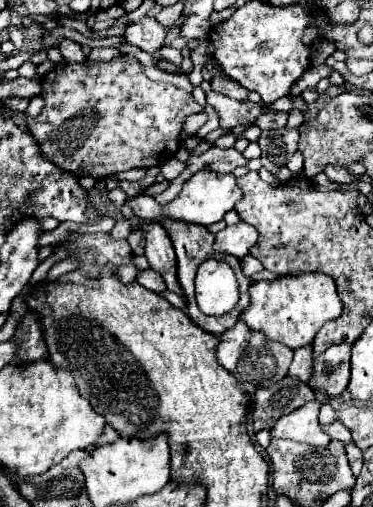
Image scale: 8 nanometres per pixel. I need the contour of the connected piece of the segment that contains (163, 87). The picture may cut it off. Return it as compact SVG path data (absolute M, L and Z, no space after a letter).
M133 56L115 58L109 62L65 62L41 76L39 82L39 96L43 98L45 106L37 118L27 120L27 126L31 136L37 140L41 154L67 172L91 172L97 180L131 168L147 170L153 166L163 166L169 158L175 156L181 146L179 136L185 118L203 112L203 106L199 106L187 90L181 90L173 84L149 80L143 72L141 62Z

